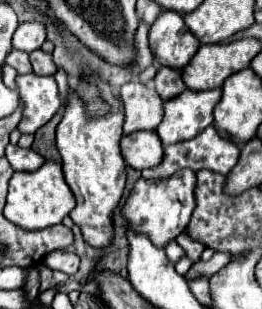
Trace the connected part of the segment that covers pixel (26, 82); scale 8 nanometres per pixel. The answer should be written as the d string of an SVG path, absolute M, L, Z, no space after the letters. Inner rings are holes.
M20 75L18 91L24 101L24 117L18 125L20 133L36 133L62 107L54 75Z

